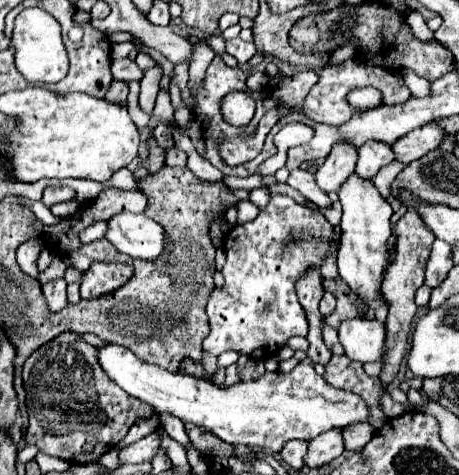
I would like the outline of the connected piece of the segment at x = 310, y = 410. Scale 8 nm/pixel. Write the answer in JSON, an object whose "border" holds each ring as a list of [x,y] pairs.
{"border":[[[108,344],[98,348],[102,370],[124,388],[156,408],[156,412],[170,412],[182,422],[194,422],[210,430],[214,436],[228,444],[244,444],[248,448],[262,448],[280,454],[288,440],[312,440],[332,428],[344,428],[354,422],[368,420],[368,408],[360,396],[338,390],[316,374],[314,364],[300,362],[292,372],[264,372],[250,382],[236,382],[220,388],[210,380],[194,378],[188,374],[172,374],[160,366],[144,364],[128,348]]]}

